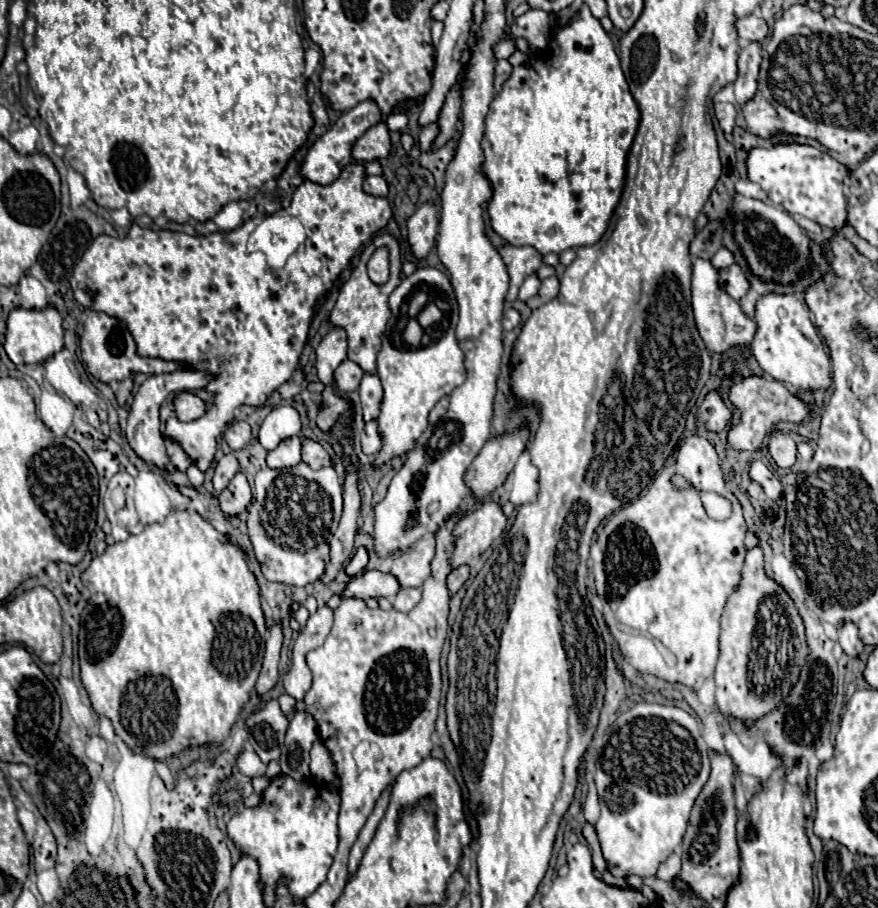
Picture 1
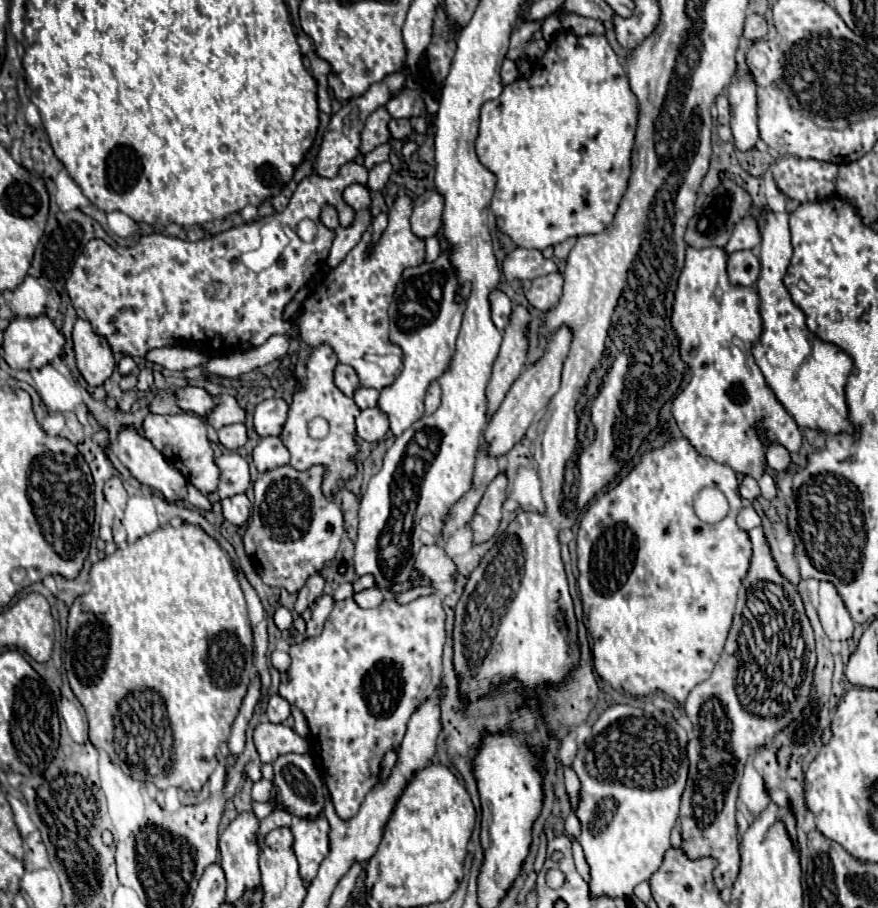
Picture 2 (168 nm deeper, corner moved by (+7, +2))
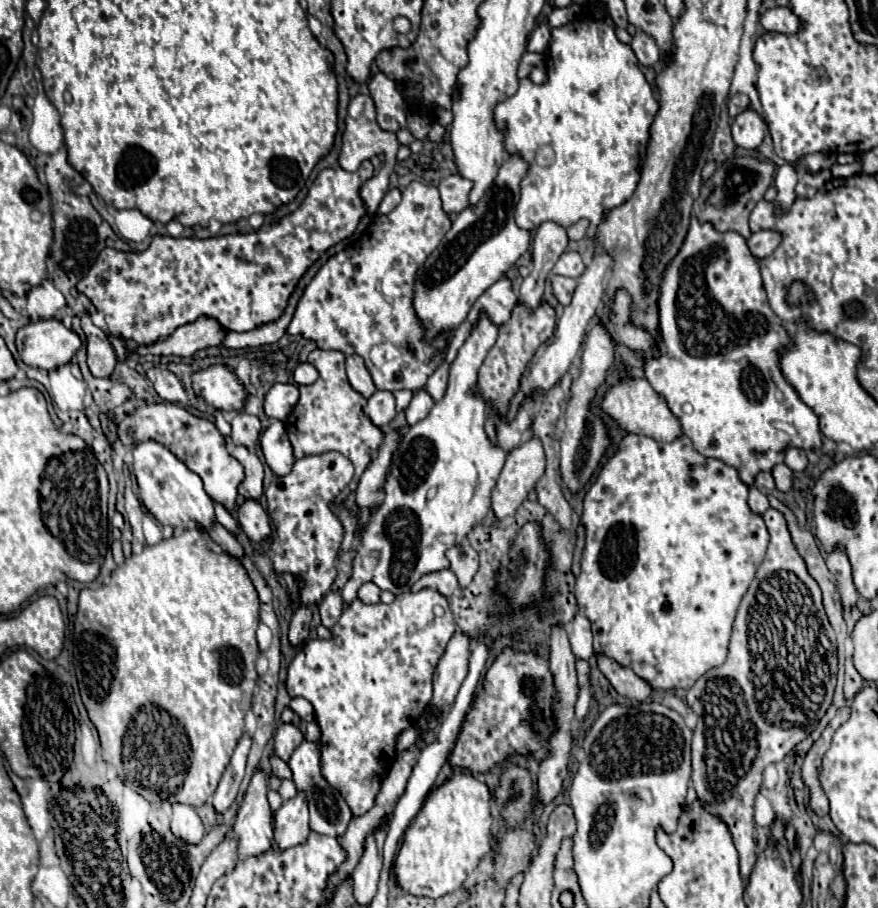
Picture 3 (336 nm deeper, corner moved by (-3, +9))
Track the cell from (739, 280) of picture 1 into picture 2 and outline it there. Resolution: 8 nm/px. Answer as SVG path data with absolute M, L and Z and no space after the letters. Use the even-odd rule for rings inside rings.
M749 249L735 251L729 255L727 273L733 285L753 285L761 273L761 261Z

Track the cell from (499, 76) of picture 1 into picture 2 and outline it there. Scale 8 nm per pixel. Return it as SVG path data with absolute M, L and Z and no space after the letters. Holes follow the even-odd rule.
M505 59L503 67L501 67L501 79L503 79L503 85L509 85L515 79L519 79L519 71L517 71L517 63L515 61Z

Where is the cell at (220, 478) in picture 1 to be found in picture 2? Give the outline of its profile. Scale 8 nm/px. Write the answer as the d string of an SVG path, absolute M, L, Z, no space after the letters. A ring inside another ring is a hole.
M225 451L219 459L215 459L221 469L221 479L217 493L221 499L233 497L237 493L245 493L251 485L249 481L249 465L237 451Z

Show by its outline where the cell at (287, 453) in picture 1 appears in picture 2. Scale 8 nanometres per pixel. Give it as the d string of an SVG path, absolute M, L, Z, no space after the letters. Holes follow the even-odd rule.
M263 437L253 449L253 463L257 471L271 471L289 463L289 451L279 437Z

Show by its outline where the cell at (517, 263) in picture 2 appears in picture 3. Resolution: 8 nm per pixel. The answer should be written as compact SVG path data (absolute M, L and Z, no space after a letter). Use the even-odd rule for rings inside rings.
M563 252L555 264L555 274L579 278L585 272L585 264L577 252Z

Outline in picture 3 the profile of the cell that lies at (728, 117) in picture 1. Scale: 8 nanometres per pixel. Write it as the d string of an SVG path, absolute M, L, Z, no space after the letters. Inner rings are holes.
M731 94L729 96L729 116L735 118L739 112L743 112L749 106L749 98L745 94Z

